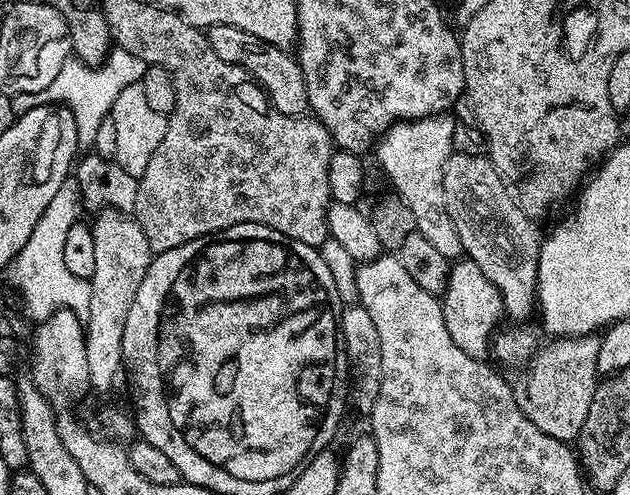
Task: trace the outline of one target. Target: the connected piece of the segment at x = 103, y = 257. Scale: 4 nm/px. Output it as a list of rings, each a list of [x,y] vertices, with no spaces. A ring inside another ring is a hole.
[[[100,210],[90,224],[93,233],[94,264],[89,309],[85,316],[85,361],[89,365],[89,381],[94,390],[107,391],[123,371],[123,338],[125,320],[133,306],[133,297],[145,281],[153,252],[134,214],[118,210]]]

